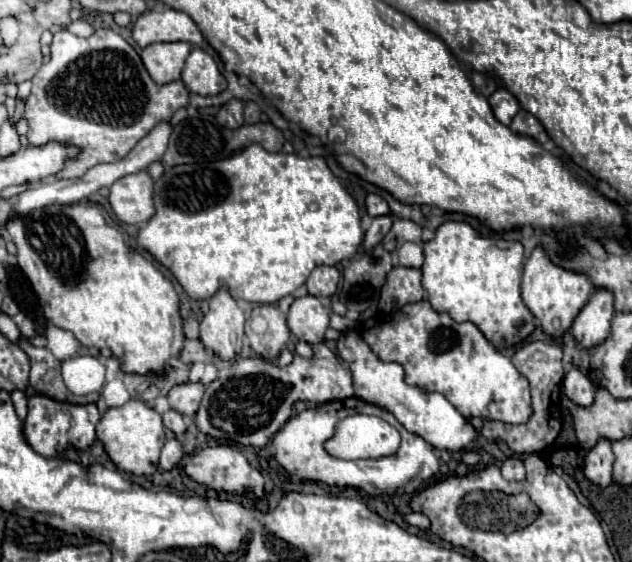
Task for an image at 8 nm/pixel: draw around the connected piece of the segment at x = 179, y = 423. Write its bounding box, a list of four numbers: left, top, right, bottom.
[162,409,186,437]

